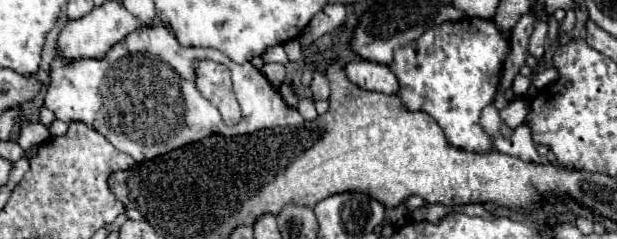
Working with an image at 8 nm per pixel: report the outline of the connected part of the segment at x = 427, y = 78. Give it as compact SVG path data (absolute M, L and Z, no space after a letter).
M465 17L461 23L449 21L439 27L433 27L431 31L425 31L419 39L409 43L407 47L401 47L395 51L395 63L391 63L391 69L395 71L401 91L399 97L411 111L427 111L443 129L451 145L485 153L491 151L491 139L489 135L479 127L479 115L485 105L489 105L497 93L501 69L509 53L509 39L507 35L495 25L493 19L481 19L481 17Z

